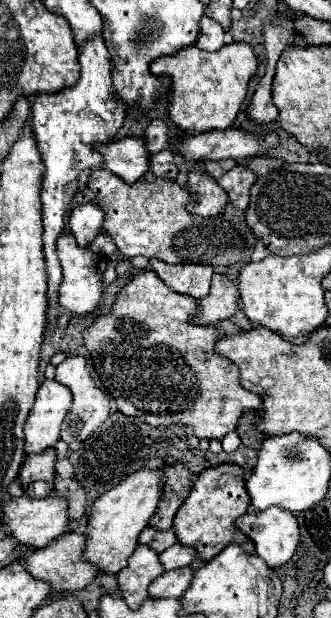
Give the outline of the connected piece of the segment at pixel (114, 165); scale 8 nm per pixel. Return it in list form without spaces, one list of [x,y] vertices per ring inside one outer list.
[[[121,138],[97,148],[105,156],[105,168],[123,178],[127,184],[139,180],[151,166],[151,154],[145,150],[143,138]]]

